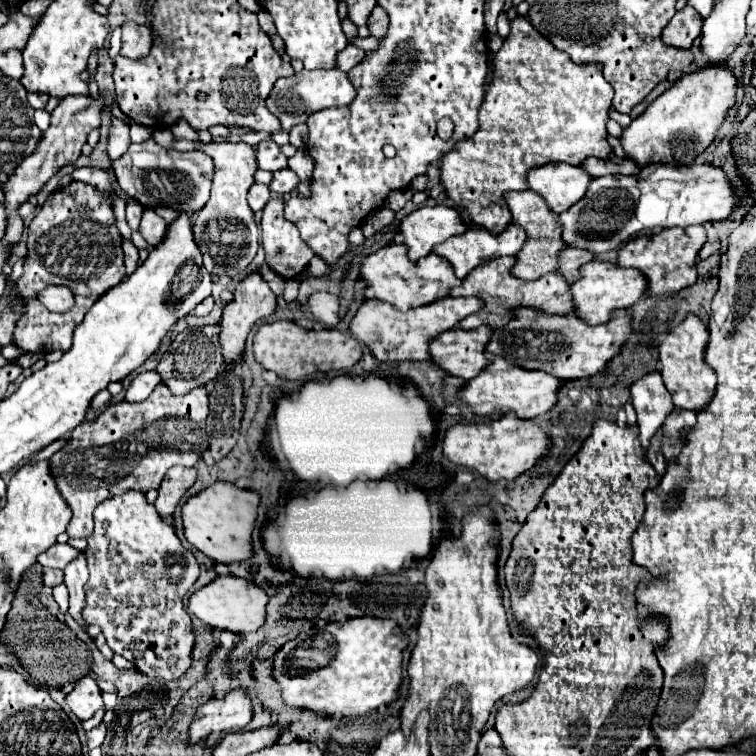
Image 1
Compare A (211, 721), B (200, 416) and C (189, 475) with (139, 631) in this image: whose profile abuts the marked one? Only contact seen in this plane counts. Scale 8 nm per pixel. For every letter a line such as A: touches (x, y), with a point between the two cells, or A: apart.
A: apart
B: touches (104, 502)
C: touches (159, 514)

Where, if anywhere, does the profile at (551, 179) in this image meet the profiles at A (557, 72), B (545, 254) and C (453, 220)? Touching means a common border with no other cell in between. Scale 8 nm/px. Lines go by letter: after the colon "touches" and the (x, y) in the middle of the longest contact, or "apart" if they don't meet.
A: touches (544, 165)
B: touches (544, 200)
C: apart

